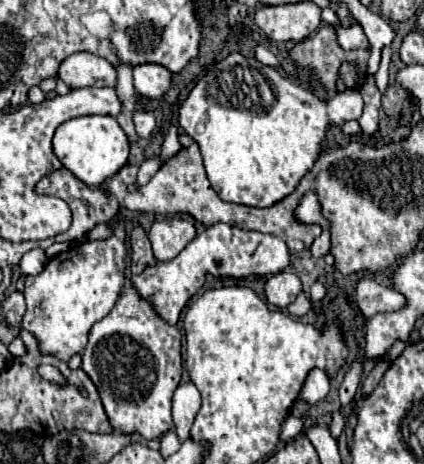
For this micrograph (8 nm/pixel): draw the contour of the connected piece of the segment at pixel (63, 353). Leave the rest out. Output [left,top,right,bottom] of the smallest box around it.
[22,214,126,362]

